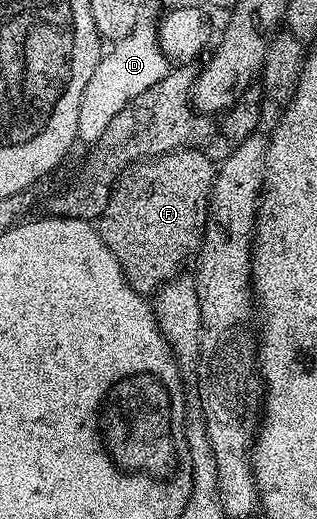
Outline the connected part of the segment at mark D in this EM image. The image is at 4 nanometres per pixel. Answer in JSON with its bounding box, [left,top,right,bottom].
[78,20,169,144]

